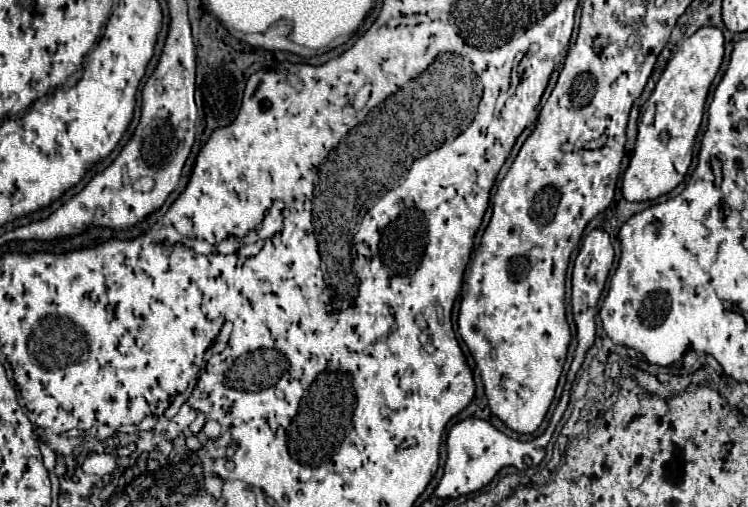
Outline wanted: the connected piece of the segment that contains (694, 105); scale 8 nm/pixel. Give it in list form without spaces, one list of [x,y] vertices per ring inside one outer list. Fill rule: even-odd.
[[[701,27],[689,39],[685,39],[673,57],[669,59],[655,91],[643,107],[655,107],[655,117],[651,125],[639,121],[639,133],[635,141],[635,151],[631,155],[629,167],[623,173],[621,191],[627,201],[649,201],[659,195],[673,191],[685,177],[691,157],[693,141],[701,127],[705,101],[709,87],[723,61],[723,33],[717,27]]]

